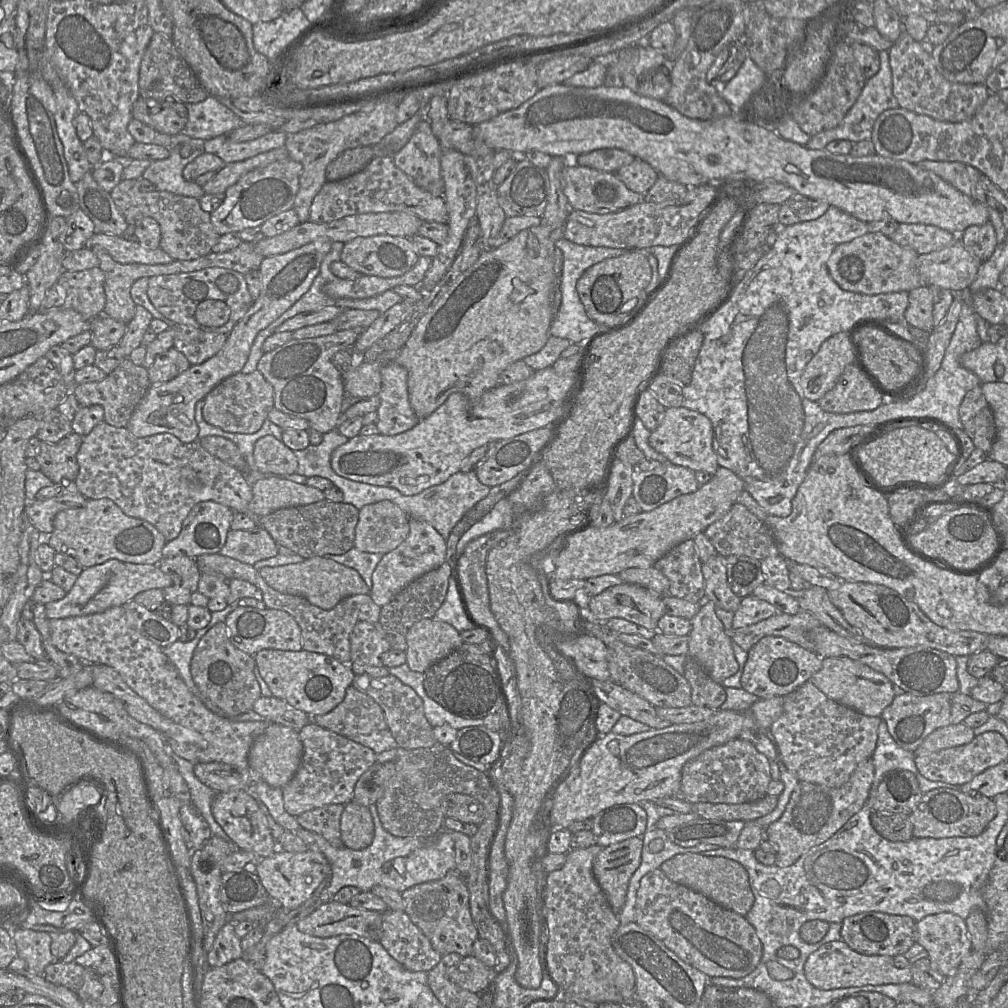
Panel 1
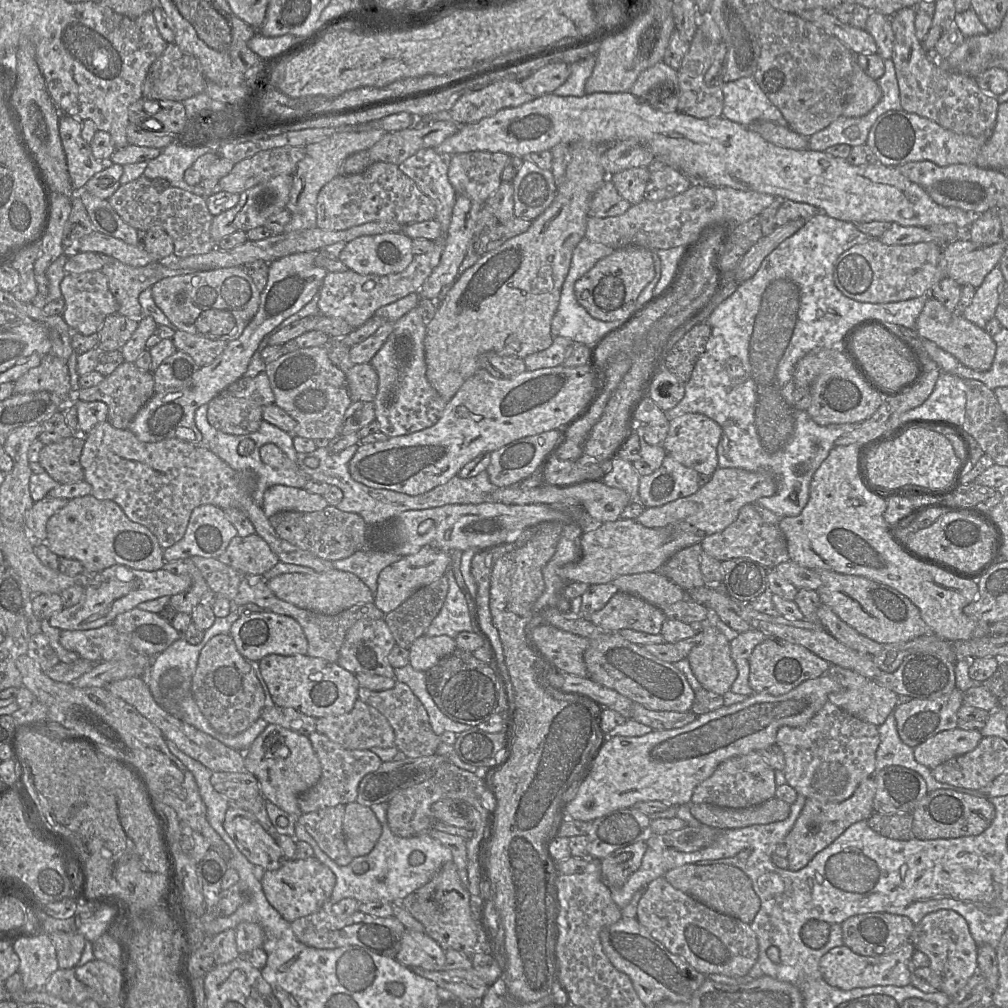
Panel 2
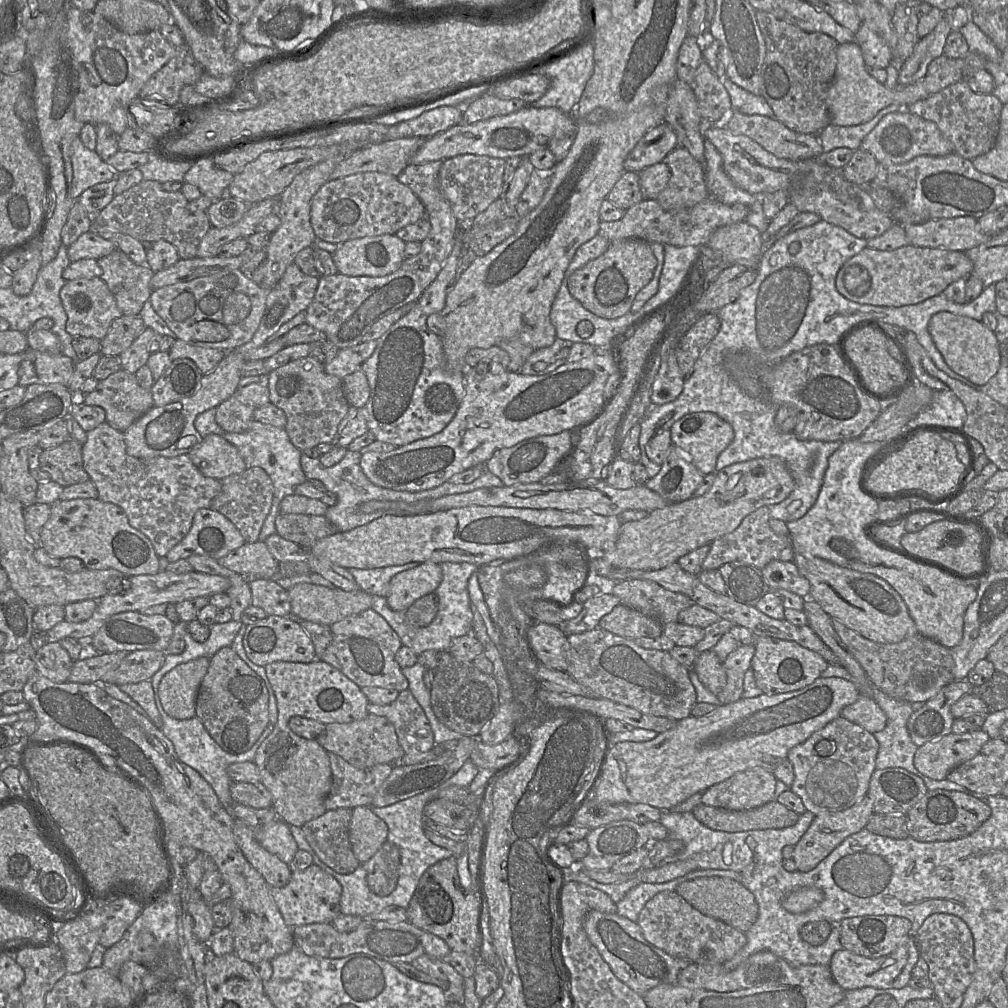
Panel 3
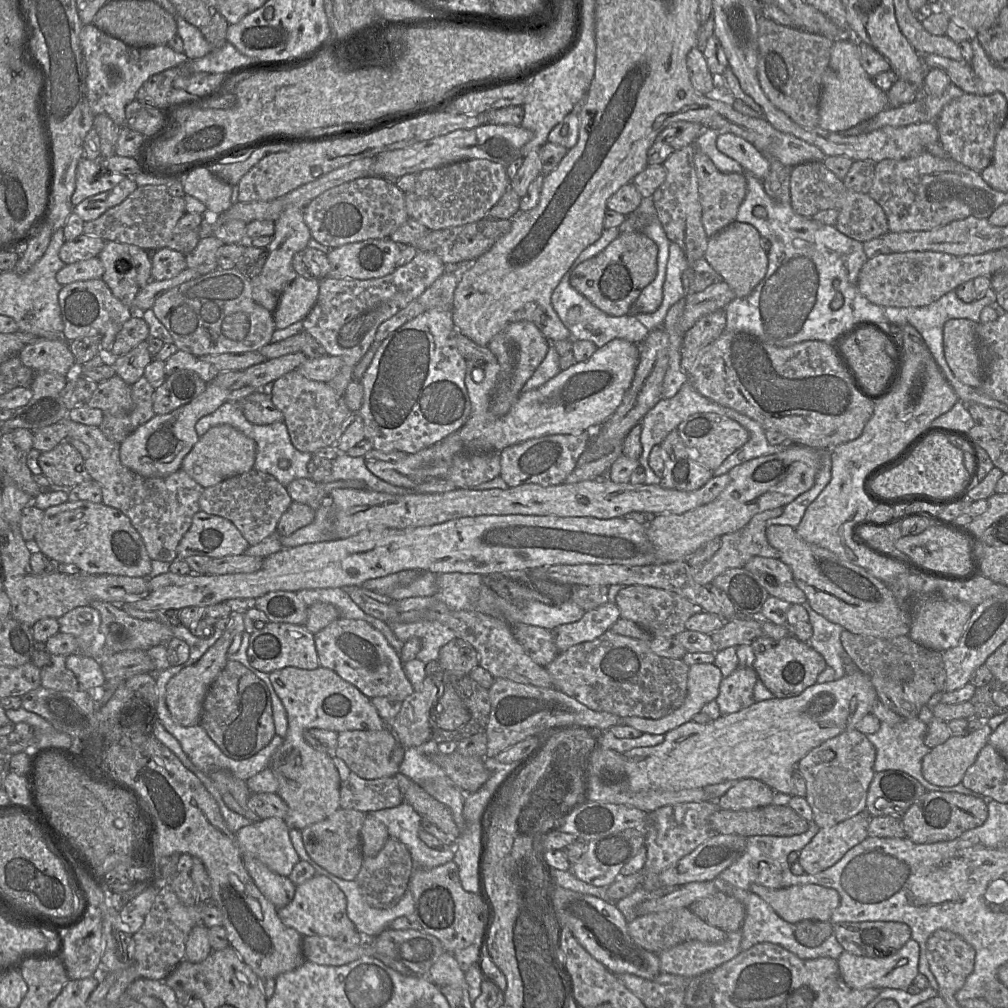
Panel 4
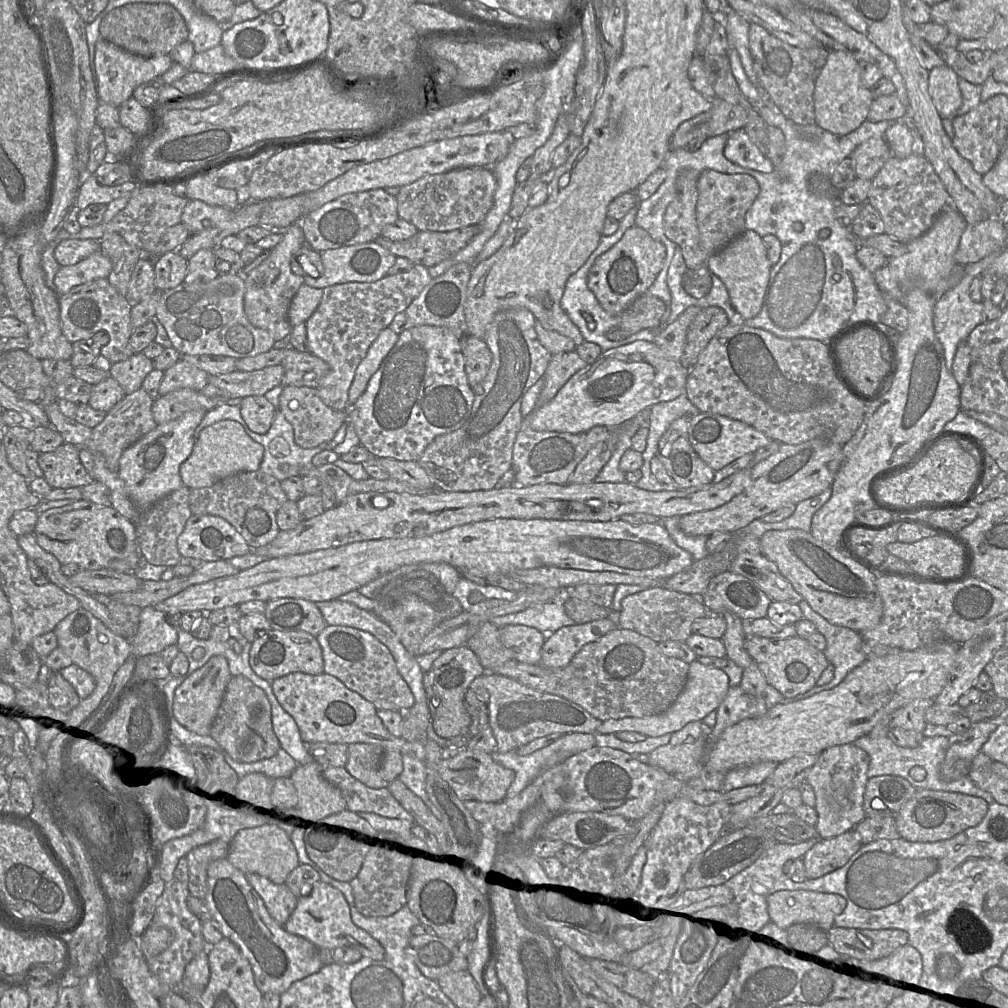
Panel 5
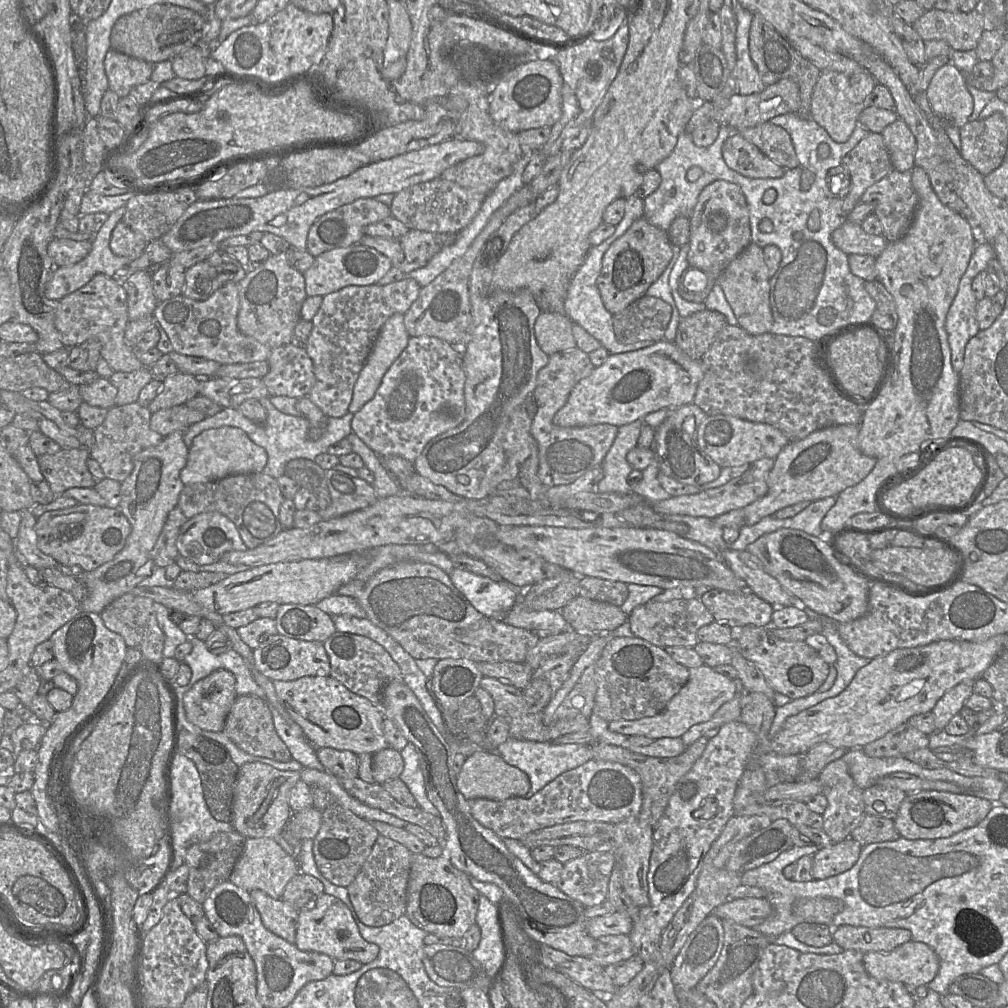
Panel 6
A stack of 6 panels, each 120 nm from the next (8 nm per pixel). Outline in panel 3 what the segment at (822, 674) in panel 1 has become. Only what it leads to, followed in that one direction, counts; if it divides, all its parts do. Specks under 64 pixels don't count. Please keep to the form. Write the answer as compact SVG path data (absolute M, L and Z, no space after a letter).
M863 693L854 703L842 709L841 716L872 734L882 731L887 723L887 717L880 706Z

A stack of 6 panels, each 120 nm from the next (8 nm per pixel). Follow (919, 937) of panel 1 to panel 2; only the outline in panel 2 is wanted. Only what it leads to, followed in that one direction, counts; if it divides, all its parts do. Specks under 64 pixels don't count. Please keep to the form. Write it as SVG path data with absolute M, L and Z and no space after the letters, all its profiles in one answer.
M952 909L927 914L910 937L914 947L929 958L929 967L939 978L940 990L953 998L977 972L977 948L965 918Z

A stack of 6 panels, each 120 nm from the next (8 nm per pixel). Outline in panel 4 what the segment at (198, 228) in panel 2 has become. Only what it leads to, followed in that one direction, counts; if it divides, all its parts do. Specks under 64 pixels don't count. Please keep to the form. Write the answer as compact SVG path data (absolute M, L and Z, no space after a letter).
M165 185L138 186L123 202L108 208L95 220L84 222L83 234L138 246L144 250L157 250L168 247L184 255L190 253L199 243L198 229L174 234L179 219L186 213L183 197L168 193Z

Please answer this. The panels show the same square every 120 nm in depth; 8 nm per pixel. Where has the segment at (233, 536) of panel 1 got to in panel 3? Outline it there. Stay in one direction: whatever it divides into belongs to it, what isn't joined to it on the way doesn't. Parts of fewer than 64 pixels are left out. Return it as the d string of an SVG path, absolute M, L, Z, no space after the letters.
M264 541L244 543L218 559L218 562L250 580L254 578L276 579L280 563L269 551Z

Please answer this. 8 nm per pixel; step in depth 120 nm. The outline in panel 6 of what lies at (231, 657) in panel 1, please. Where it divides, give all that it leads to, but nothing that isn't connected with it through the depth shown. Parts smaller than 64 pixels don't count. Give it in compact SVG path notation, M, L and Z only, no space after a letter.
M242 695L236 697L227 715L223 732L240 749L251 755L265 757L279 762L287 762L292 759L291 752L277 734L268 707L268 701L255 695Z

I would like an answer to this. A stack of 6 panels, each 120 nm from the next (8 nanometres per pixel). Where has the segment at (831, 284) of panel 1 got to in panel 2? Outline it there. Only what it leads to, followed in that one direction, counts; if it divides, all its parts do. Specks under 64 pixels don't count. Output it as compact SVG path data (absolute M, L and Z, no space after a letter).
M824 213L808 219L804 226L795 234L785 239L780 243L766 258L762 261L758 271L748 280L739 284L736 291L725 299L708 317L706 323L711 327L711 335L708 339L703 353L698 358L692 375L687 383L685 383L685 395L682 400L672 409L665 412L667 419L670 421L678 416L686 413L700 413L706 415L720 425L722 434L717 446L718 467L719 468L740 468L747 471L766 471L772 475L776 482L777 491L773 496L762 497L757 500L757 503L769 511L776 514L778 517L795 517L798 516L809 500L809 487L811 479L815 471L821 463L829 455L831 449L835 446L835 440L845 433L848 433L857 426L857 423L831 424L826 426L818 425L812 420L807 411L796 408L794 404L794 392L796 390L793 372L796 363L806 354L813 350L821 348L836 348L844 334L844 332L854 323L859 320L873 317L878 318L885 323L893 323L901 325L909 329L916 329L916 321L921 313L925 302L932 297L930 293L898 302L888 303L867 303L853 300L843 295L835 286L833 281L834 263L837 258L846 250L856 244L865 243L870 237L859 231L857 226L852 222L846 222L832 218Z

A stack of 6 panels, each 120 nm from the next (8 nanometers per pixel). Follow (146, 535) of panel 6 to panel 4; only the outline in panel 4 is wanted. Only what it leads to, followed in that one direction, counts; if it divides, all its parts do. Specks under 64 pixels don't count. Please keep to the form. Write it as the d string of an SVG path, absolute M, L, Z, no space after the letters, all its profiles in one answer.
M208 383L205 391L190 403L168 414L155 415L121 443L121 463L143 477L166 477L178 471L184 457L200 439L196 433L196 423L229 401L231 392L215 383Z

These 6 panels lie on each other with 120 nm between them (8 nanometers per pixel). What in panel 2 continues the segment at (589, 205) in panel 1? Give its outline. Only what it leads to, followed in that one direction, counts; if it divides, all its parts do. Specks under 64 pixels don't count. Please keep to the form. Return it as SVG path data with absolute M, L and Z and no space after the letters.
M608 177L594 193L590 202L588 216L595 218L619 216L629 210L631 206L632 204L618 193Z

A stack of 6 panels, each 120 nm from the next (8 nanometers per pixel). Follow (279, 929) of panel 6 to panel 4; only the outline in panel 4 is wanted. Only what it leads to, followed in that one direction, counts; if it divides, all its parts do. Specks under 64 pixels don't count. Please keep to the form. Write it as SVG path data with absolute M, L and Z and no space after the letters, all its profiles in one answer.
M242 855L242 860L257 888L277 909L293 900L296 886L289 877L271 871L253 856Z

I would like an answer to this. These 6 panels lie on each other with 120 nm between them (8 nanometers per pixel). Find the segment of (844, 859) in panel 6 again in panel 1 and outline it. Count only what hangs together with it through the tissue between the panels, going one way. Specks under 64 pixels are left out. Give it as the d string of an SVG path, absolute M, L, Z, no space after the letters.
M868 759L861 762L848 781L837 788L799 781L780 818L765 829L765 839L775 848L775 864L779 867L792 865L811 847L835 834L867 803L873 777L874 765L872 759Z

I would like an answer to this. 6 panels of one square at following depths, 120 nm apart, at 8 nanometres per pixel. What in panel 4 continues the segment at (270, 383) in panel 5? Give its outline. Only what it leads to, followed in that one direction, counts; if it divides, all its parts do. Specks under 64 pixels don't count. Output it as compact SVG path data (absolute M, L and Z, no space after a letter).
M299 351L278 358L265 360L244 371L246 375L246 385L260 390L286 373L296 370L297 367L307 359L307 356Z

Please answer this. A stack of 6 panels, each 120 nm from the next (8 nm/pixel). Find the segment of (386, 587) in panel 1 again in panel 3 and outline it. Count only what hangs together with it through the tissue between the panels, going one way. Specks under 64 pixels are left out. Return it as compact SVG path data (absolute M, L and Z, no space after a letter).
M423 562L393 576L386 597L395 611L405 611L417 599L436 591L443 578L441 564Z

